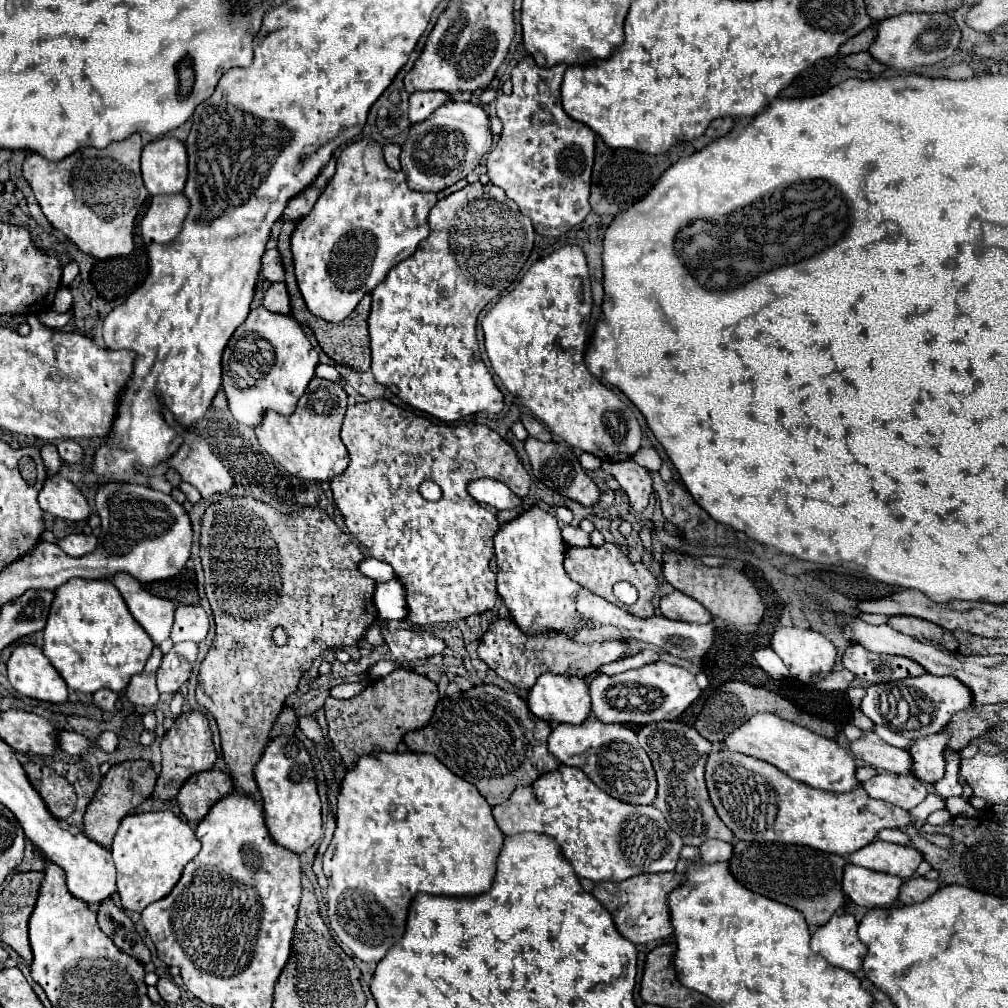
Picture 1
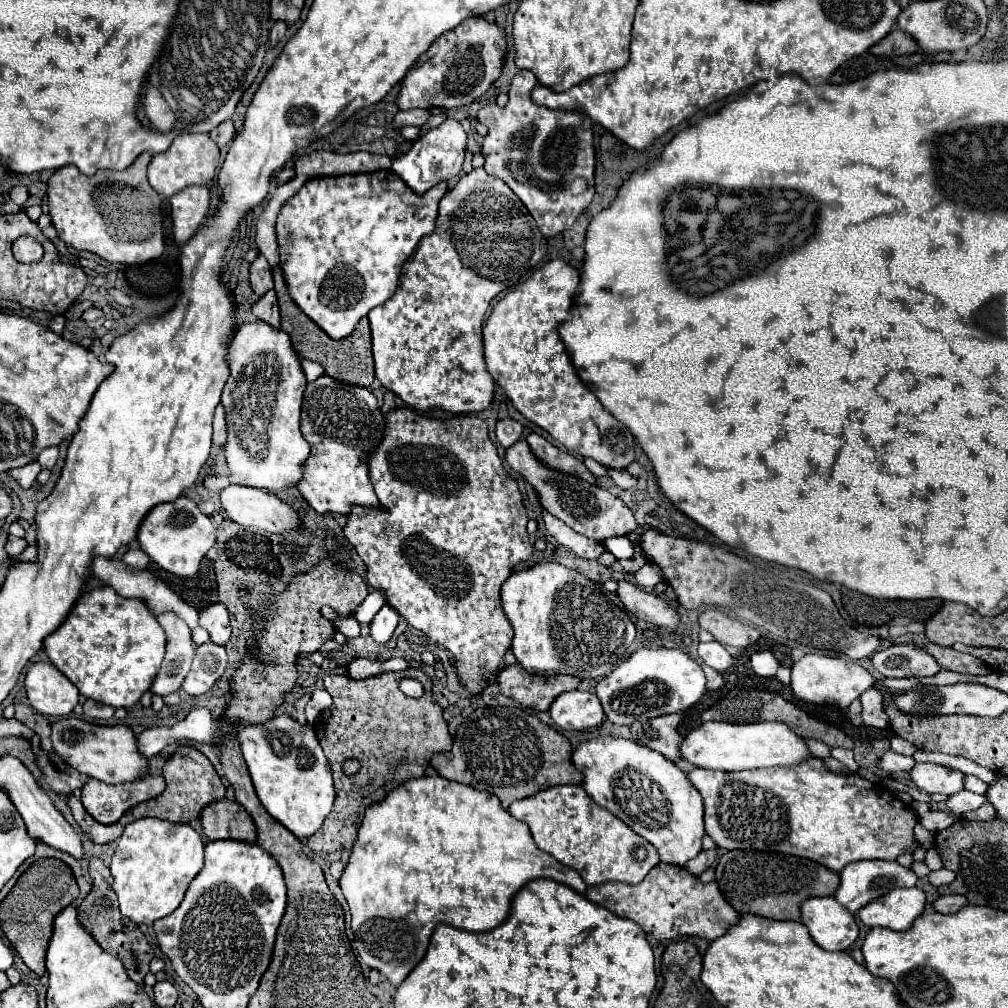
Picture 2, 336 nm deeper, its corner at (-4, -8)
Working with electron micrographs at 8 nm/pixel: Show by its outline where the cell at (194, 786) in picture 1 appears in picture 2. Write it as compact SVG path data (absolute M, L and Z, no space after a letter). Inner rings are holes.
M229 800L209 804L201 814L203 832L209 840L239 840L239 842L257 842L255 822L249 812Z

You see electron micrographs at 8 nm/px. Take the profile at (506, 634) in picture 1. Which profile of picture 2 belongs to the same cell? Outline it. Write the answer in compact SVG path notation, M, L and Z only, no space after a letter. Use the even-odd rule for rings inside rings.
M519 664L507 666L497 676L501 694L513 698L521 706L547 712L553 700L567 690L575 690L581 680L573 676L537 676L525 672Z

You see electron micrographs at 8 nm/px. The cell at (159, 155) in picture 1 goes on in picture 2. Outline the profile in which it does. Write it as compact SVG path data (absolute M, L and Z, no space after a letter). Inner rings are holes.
M181 134L177 136L177 140L173 140L173 144L165 152L153 156L147 170L147 178L149 184L155 188L155 192L171 198L173 194L193 184L211 186L217 166L219 166L219 146L207 134Z

